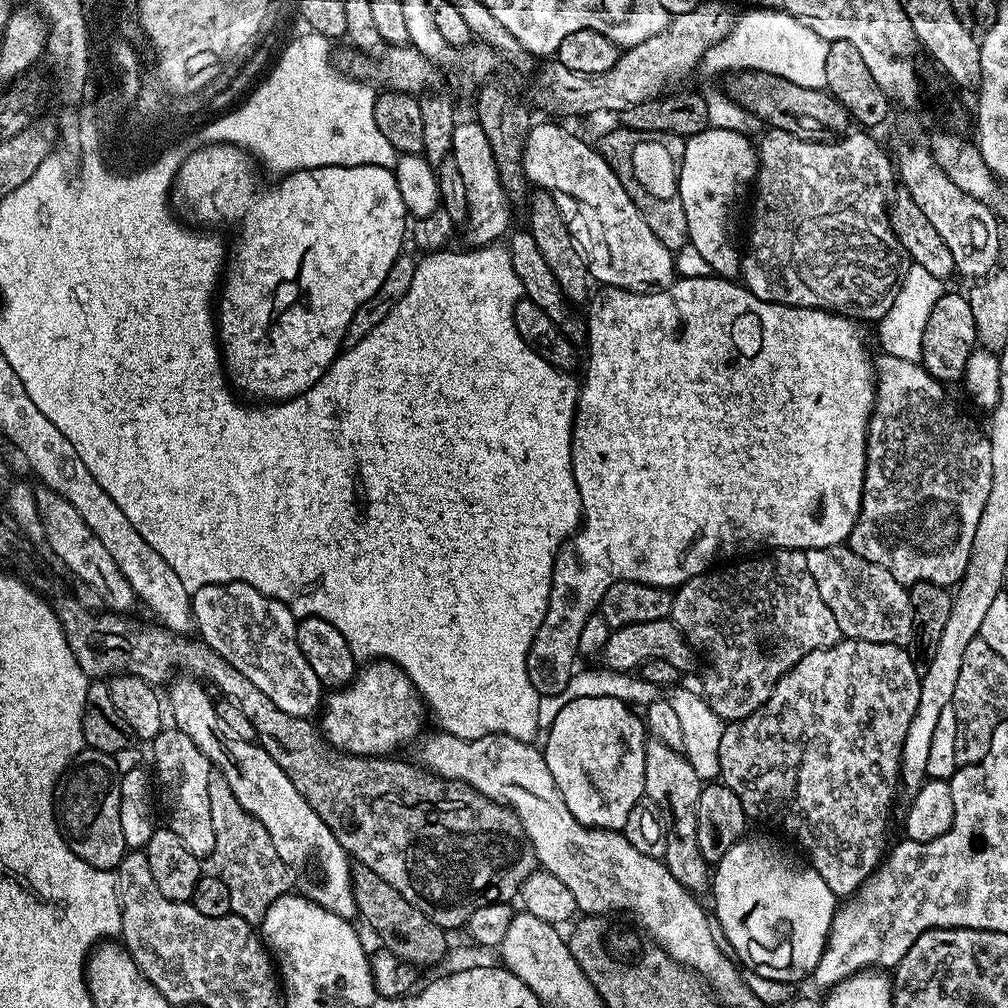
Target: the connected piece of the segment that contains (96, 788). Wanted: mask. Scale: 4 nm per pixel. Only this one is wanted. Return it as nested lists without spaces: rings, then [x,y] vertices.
[[[85,747],[76,755],[56,783],[56,823],[66,846],[95,868],[119,868],[124,853],[129,851],[122,835],[120,777],[116,757],[111,752]]]

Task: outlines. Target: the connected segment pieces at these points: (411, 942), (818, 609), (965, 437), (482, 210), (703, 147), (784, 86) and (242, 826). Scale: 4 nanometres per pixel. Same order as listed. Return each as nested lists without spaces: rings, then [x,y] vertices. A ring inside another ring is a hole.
[[[356,864],[353,867],[352,889],[359,915],[368,919],[369,926],[376,931],[376,936],[380,939],[379,943],[390,949],[398,958],[424,970],[431,964],[438,963],[447,954],[449,933],[439,928],[430,918],[426,918],[422,910],[410,906],[410,902],[406,902],[406,898],[402,898],[402,894],[398,894],[398,890],[390,886],[390,882],[378,878],[378,874],[370,870],[370,866]]]
[[[777,548],[760,555],[764,556],[732,564],[729,568],[717,567],[690,578],[675,589],[672,597],[672,623],[679,626],[680,633],[689,645],[701,644],[708,648],[704,652],[708,659],[708,669],[704,672],[702,695],[710,710],[714,710],[714,714],[725,721],[737,714],[747,714],[761,708],[766,698],[770,698],[772,687],[781,676],[788,673],[790,665],[797,664],[814,650],[826,650],[834,646],[842,638],[834,613],[830,611],[830,606],[826,606],[826,602],[822,602],[818,586],[814,586],[814,577],[806,567],[804,552],[799,548]],[[763,620],[765,626],[772,628],[773,634],[788,647],[788,660],[784,656],[752,656],[752,636],[748,631],[752,623],[760,624]]]
[[[877,355],[874,360],[876,374],[876,400],[872,404],[872,414],[868,417],[868,437],[866,438],[866,466],[864,467],[864,489],[860,513],[852,527],[846,544],[854,554],[890,570],[899,584],[911,586],[918,582],[955,586],[964,577],[966,566],[970,562],[970,550],[974,542],[974,530],[978,530],[978,518],[982,518],[982,510],[986,506],[986,498],[990,498],[990,482],[994,474],[994,465],[990,462],[990,442],[985,429],[980,429],[968,416],[963,416],[948,401],[944,393],[945,385],[936,380],[921,363],[906,362],[906,358]]]
[[[469,118],[465,124],[457,123],[452,139],[452,157],[454,162],[458,162],[458,170],[466,183],[468,218],[464,230],[469,243],[467,245],[472,248],[487,247],[499,241],[509,231],[512,206],[501,184],[493,151],[486,139],[486,130],[482,130],[482,126],[475,119]]]
[[[709,126],[704,128],[698,134],[687,137],[683,141],[684,144],[684,160],[679,161],[678,164],[678,175],[680,177],[680,197],[682,198],[682,210],[686,210],[686,226],[688,227],[688,238],[691,247],[694,249],[696,247],[696,252],[709,264],[711,271],[717,276],[723,276],[725,278],[736,278],[740,276],[740,261],[742,259],[741,249],[738,247],[736,249],[736,240],[732,235],[736,232],[736,211],[740,208],[740,203],[744,200],[744,195],[749,195],[750,189],[755,185],[756,182],[756,172],[760,169],[760,157],[758,155],[758,148],[755,143],[752,144],[743,136],[740,132],[735,132],[732,128],[715,128],[715,126]]]
[[[747,70],[737,71],[729,80],[732,81],[728,84],[728,92],[733,102],[741,104],[750,115],[765,120],[768,128],[786,130],[786,134],[794,134],[803,140],[825,142],[843,137],[849,131],[847,110],[823,88],[798,86],[798,82],[786,82],[786,78],[778,78],[778,74]]]
[[[215,770],[210,774],[210,819],[214,821],[214,850],[210,863],[216,867],[213,868],[215,875],[226,882],[226,890],[230,890],[231,915],[242,917],[250,925],[259,925],[268,907],[278,897],[293,891],[294,877],[290,866],[278,858],[278,850],[274,850],[266,826],[242,808],[226,778]]]

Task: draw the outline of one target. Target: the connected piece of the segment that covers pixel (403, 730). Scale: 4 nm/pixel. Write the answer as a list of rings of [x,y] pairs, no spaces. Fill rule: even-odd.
[[[374,660],[365,663],[349,684],[327,693],[319,716],[319,731],[339,752],[384,758],[403,744],[411,745],[421,735],[426,709],[420,693],[397,664]]]

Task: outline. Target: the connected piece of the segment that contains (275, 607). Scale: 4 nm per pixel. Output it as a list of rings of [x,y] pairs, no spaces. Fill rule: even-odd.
[[[240,582],[202,586],[191,593],[191,597],[193,623],[197,633],[200,632],[198,634],[201,641],[210,645],[220,657],[249,678],[274,706],[295,717],[311,717],[321,707],[324,686],[298,647],[298,618],[290,611],[288,605],[278,602],[272,596],[262,594],[248,583]]]

